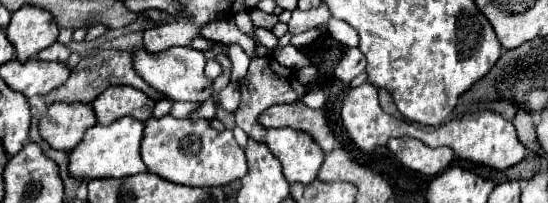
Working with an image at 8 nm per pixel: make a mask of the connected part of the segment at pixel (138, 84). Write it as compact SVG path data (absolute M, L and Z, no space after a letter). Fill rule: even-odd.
M100 50L96 56L88 56L82 58L80 64L72 70L70 78L66 80L66 84L62 84L60 88L54 88L52 92L48 92L46 96L42 96L42 100L50 106L54 102L82 102L90 104L100 94L104 92L108 86L116 86L116 84L128 84L134 86L146 94L150 94L150 98L158 100L158 92L154 92L150 86L146 86L146 82L134 72L132 64L130 64L130 52L120 52L120 50Z

